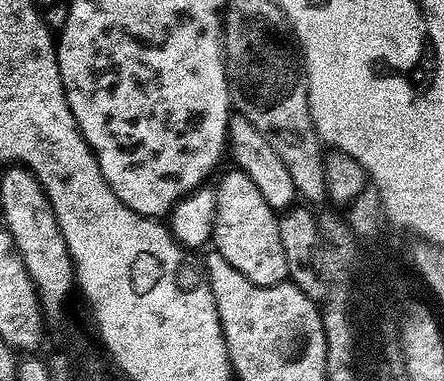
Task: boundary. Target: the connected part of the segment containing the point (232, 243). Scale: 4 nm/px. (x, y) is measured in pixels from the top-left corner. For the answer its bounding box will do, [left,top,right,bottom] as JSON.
[211,167,288,284]

